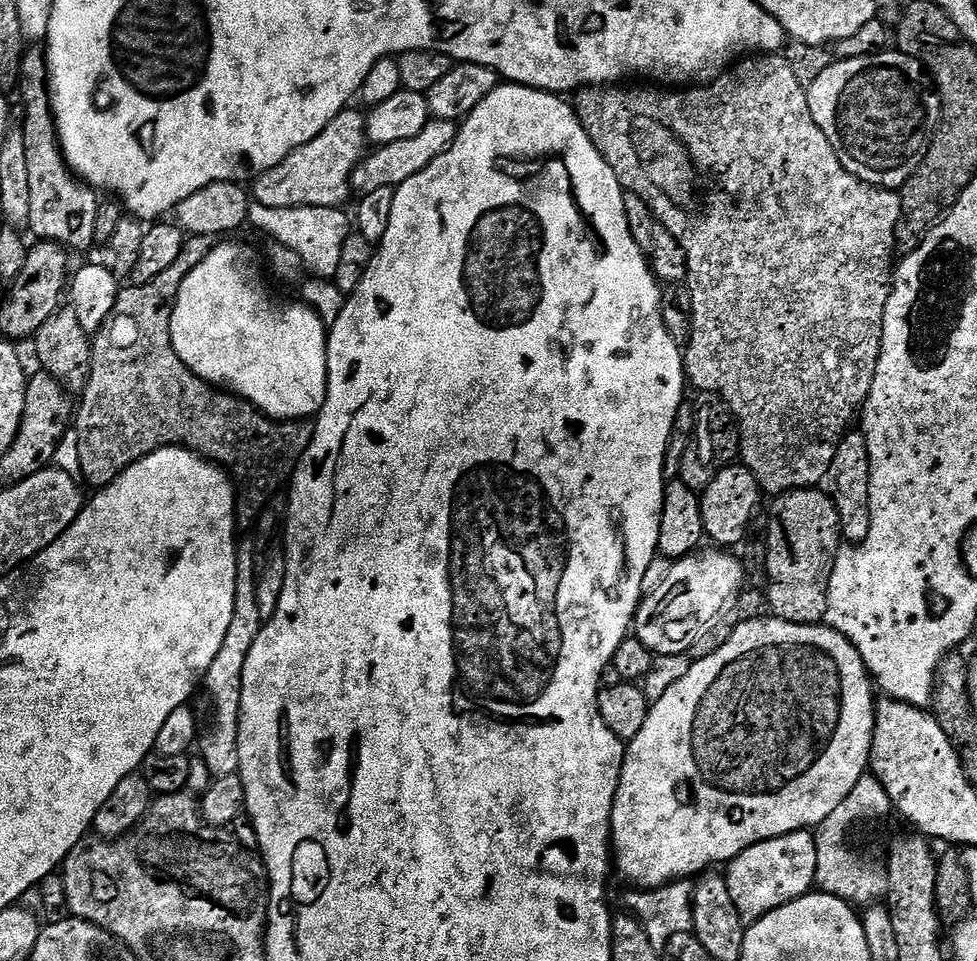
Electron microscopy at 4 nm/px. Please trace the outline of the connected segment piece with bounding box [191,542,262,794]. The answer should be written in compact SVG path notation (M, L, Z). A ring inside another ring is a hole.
M246 543L238 552L238 582L236 583L236 602L234 604L234 622L230 624L230 634L214 658L206 677L206 689L212 695L212 704L216 707L216 737L204 748L204 759L193 757L193 788L197 793L204 793L213 783L214 777L235 776L240 771L240 703L242 702L242 684L246 679L248 655L255 648L258 634L262 631L262 617L258 606L258 565L255 562L255 546Z

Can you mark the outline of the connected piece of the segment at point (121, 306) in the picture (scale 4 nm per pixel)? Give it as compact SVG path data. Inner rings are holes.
M189 235L182 254L174 266L170 266L170 270L158 274L158 278L133 283L133 288L125 287L121 291L110 323L94 340L92 370L82 392L84 401L80 400L78 404L74 434L78 438L80 476L85 485L93 484L93 489L108 487L132 464L137 464L142 458L162 448L190 448L225 469L233 468L244 479L248 487L244 492L244 516L252 522L265 507L264 499L272 492L276 467L280 464L280 452L284 452L284 460L289 466L295 465L303 457L305 448L312 447L314 428L308 422L288 422L281 427L277 421L265 416L256 405L235 394L225 394L219 387L195 376L178 358L172 341L172 309L176 307L182 282L190 270L194 270L194 266L198 266L198 262L202 262L206 254L212 252L213 247L213 237Z

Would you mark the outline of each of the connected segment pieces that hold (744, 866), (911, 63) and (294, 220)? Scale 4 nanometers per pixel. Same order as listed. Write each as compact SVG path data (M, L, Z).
M811 831L791 832L758 842L731 860L726 868L726 879L730 898L734 898L734 906L738 906L738 914L743 920L761 920L767 912L813 891L815 840Z
M883 50L849 60L837 59L814 78L814 84L806 91L810 114L814 122L818 122L822 134L826 134L830 146L834 146L834 154L838 154L844 169L879 188L899 190L904 187L924 161L932 134L940 122L940 98L924 65L899 50Z
M255 201L249 205L249 223L274 236L302 260L308 274L317 278L335 279L342 260L345 240L352 234L352 220L341 207L300 206L276 209Z

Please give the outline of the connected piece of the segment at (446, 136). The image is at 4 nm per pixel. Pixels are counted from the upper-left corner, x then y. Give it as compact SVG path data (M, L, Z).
M431 119L426 127L414 138L406 138L381 145L374 154L369 153L351 175L351 187L360 194L372 193L382 187L398 188L407 184L410 177L421 175L425 169L431 167L433 161L438 160L442 153L448 152L459 135L459 127L453 120Z

